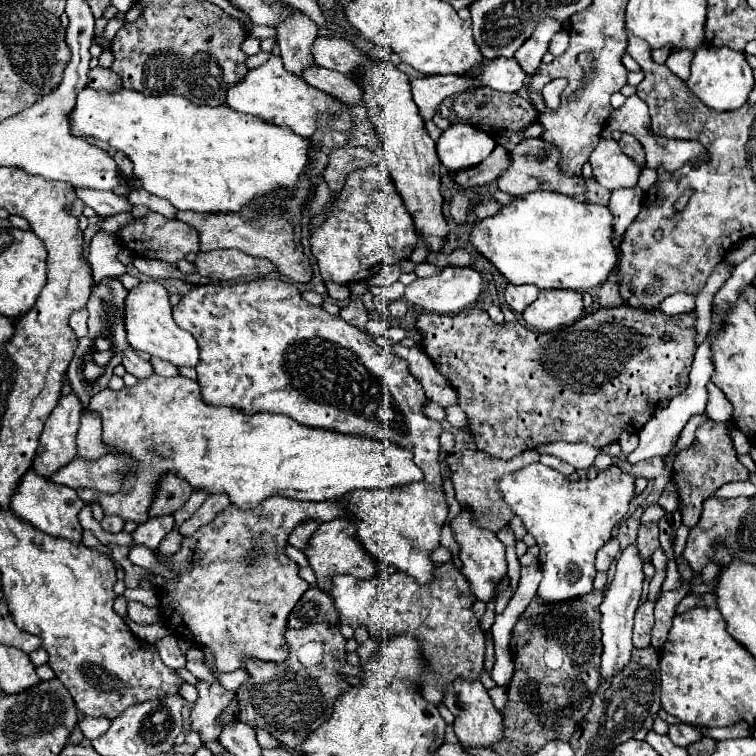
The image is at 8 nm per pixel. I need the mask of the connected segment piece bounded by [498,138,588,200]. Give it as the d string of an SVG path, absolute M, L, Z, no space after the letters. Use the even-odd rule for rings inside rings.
M524 138L512 150L512 158L514 158L512 168L508 168L508 172L504 172L504 176L500 176L498 188L512 196L524 196L524 194L530 194L536 190L554 190L554 192L562 192L562 194L584 200L586 192L588 192L586 180L582 176L564 174L558 166L558 156L560 156L560 150L552 142L546 142L542 138Z

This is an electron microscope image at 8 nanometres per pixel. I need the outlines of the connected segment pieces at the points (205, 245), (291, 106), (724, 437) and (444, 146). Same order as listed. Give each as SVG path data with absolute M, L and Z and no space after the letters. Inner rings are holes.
M306 174L300 178L296 192L272 192L272 196L264 196L264 200L256 200L252 208L244 208L244 212L236 214L216 214L204 216L196 212L180 212L178 220L190 224L200 234L200 250L216 250L216 248L236 248L248 256L268 258L272 260L276 272L284 274L292 282L306 284L312 280L312 266L308 258L302 254L300 244L300 218L302 218L302 202L308 196L310 182Z
M272 56L266 64L248 72L248 76L228 90L226 104L238 112L260 116L266 122L278 126L290 126L296 134L310 138L320 128L330 128L336 132L348 132L354 128L354 120L350 114L350 106L340 102L338 98L326 96L318 88L306 84L300 76L288 72L278 56Z
M708 420L696 430L694 444L690 448L686 448L684 452L676 454L676 458L674 458L672 482L676 484L678 496L682 500L682 522L688 528L692 528L698 522L700 512L702 512L702 502L708 496L714 496L714 492L728 482L748 480L748 476L750 476L750 472L738 460L730 430L732 430L732 422Z
M466 122L452 124L436 142L438 158L448 172L460 172L484 162L494 148L496 140L488 132Z

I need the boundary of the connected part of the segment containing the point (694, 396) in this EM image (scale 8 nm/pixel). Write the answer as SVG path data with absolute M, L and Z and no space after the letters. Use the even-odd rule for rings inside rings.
M712 330L708 332L708 336L704 338L704 342L698 346L696 350L696 358L694 358L694 364L692 364L692 372L690 372L690 386L686 388L686 392L682 392L680 396L672 398L670 404L664 408L664 410L658 410L654 412L652 420L648 420L648 424L644 424L644 428L640 430L640 444L638 448L628 454L628 462L630 464L638 464L640 460L648 460L650 456L666 456L678 434L684 430L686 422L694 416L694 414L702 414L706 410L706 404L708 404L708 392L706 392L706 382L710 382L712 374L714 374L714 364L712 364Z

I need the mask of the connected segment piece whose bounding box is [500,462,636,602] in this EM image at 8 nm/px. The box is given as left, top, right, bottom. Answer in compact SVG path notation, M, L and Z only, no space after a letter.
M542 462L528 464L500 480L504 500L512 512L524 520L528 534L536 538L540 548L540 566L544 574L536 592L540 600L570 600L592 592L596 552L612 538L612 528L626 516L630 500L636 494L634 482L636 478L622 472L616 464L600 472L594 480L580 478L572 482Z

